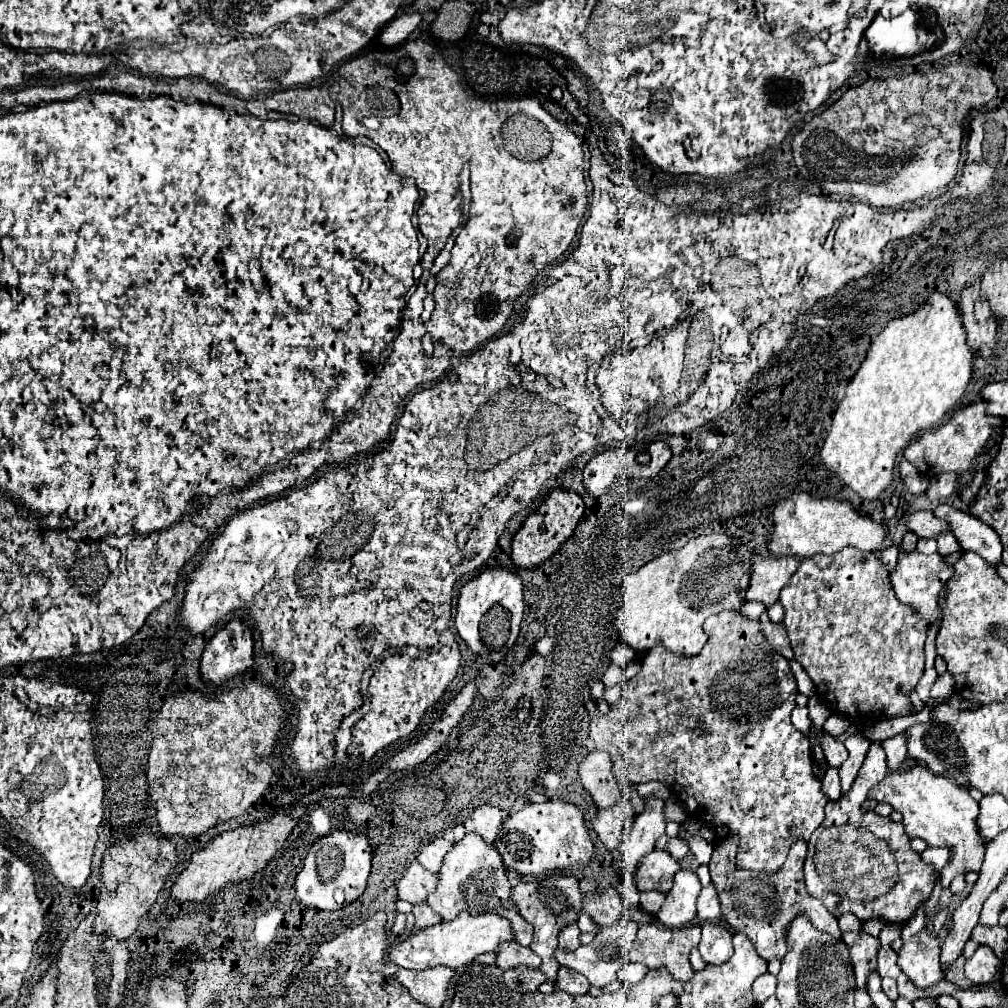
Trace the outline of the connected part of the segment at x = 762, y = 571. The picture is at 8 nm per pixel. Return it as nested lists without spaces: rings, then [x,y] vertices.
[[[770,557],[754,563],[746,599],[772,607],[778,601],[782,587],[790,581],[796,569],[798,561],[794,557]]]

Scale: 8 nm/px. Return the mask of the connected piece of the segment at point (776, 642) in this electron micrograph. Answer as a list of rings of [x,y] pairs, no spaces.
[[[762,615],[760,625],[762,625],[762,635],[764,635],[764,639],[768,641],[768,645],[770,645],[776,653],[780,653],[784,659],[794,659],[794,653],[792,653],[792,649],[790,649],[790,639],[788,639],[788,635],[786,635],[786,629],[784,629],[782,625],[770,623],[768,615]]]

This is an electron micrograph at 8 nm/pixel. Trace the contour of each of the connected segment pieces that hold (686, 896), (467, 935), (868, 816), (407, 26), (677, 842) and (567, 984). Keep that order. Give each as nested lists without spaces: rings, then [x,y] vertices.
[[[680,869],[674,875],[674,887],[666,895],[666,903],[658,911],[658,919],[668,927],[684,927],[696,921],[696,899],[702,889],[696,873]]]
[[[460,913],[454,921],[442,921],[434,927],[412,933],[410,937],[402,937],[394,941],[388,951],[390,963],[404,969],[430,969],[436,965],[446,965],[452,969],[468,967],[480,953],[498,953],[500,943],[514,941],[514,931],[510,921],[500,913],[484,913],[484,915],[468,915]]]
[[[850,805],[846,819],[850,819],[850,823],[862,823],[862,827],[866,827],[866,831],[870,831],[870,835],[878,835],[878,843],[886,843],[886,847],[890,847],[890,855],[894,855],[894,871],[890,871],[890,877],[894,879],[894,887],[890,887],[890,891],[886,891],[886,895],[878,895],[878,899],[842,899],[842,895],[834,895],[834,891],[830,891],[830,887],[826,887],[826,883],[818,883],[818,875],[814,875],[814,867],[804,867],[804,881],[806,881],[808,895],[814,899],[820,899],[824,903],[824,907],[836,919],[844,913],[852,913],[862,923],[870,921],[870,919],[880,919],[884,923],[908,923],[914,917],[916,909],[930,897],[934,885],[940,883],[940,875],[938,875],[936,867],[926,865],[920,859],[920,853],[912,851],[910,839],[904,831],[902,823],[894,823],[890,817],[880,817],[874,811],[864,811],[862,805]]]
[[[404,13],[396,19],[392,19],[384,31],[380,33],[380,43],[386,45],[386,47],[396,47],[400,45],[420,23],[422,15],[420,13]]]
[[[662,835],[660,839],[658,839],[658,845],[656,845],[658,849],[662,849],[662,851],[668,851],[674,859],[684,859],[688,853],[690,853],[690,847],[688,847],[688,843],[686,841],[682,841],[682,839],[678,839],[678,837],[668,837],[668,835]]]
[[[560,967],[556,987],[570,995],[586,995],[590,989],[590,981],[584,975],[578,975],[578,971],[574,971],[574,969]]]

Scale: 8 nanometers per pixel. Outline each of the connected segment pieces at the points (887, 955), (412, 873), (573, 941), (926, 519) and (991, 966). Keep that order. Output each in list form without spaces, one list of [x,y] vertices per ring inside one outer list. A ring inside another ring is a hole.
[[[880,949],[880,953],[878,953],[878,973],[880,973],[882,979],[888,979],[888,977],[896,979],[902,973],[898,963],[896,963],[896,951],[894,949]]]
[[[418,861],[408,867],[408,871],[398,881],[398,899],[408,901],[412,905],[424,903],[436,885],[436,877],[420,867]]]
[[[570,925],[570,927],[564,927],[564,931],[560,931],[558,935],[558,947],[562,951],[574,951],[576,947],[580,947],[580,929],[578,925]]]
[[[920,511],[914,515],[908,515],[908,529],[924,539],[938,539],[942,533],[950,531],[950,525],[938,517],[934,517],[928,511]]]
[[[980,945],[976,953],[970,959],[966,959],[964,975],[974,985],[984,985],[1000,977],[1000,967],[1002,967],[1002,961],[994,955],[994,951],[990,947]]]

